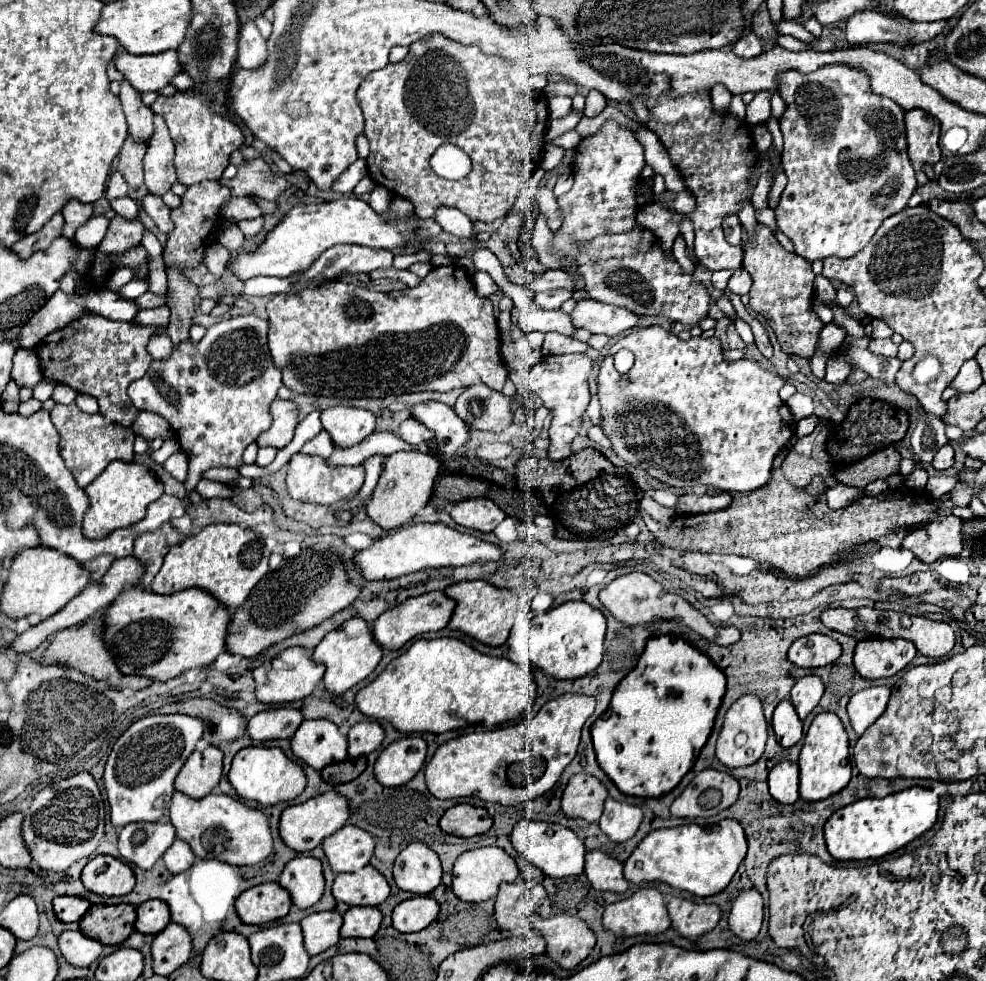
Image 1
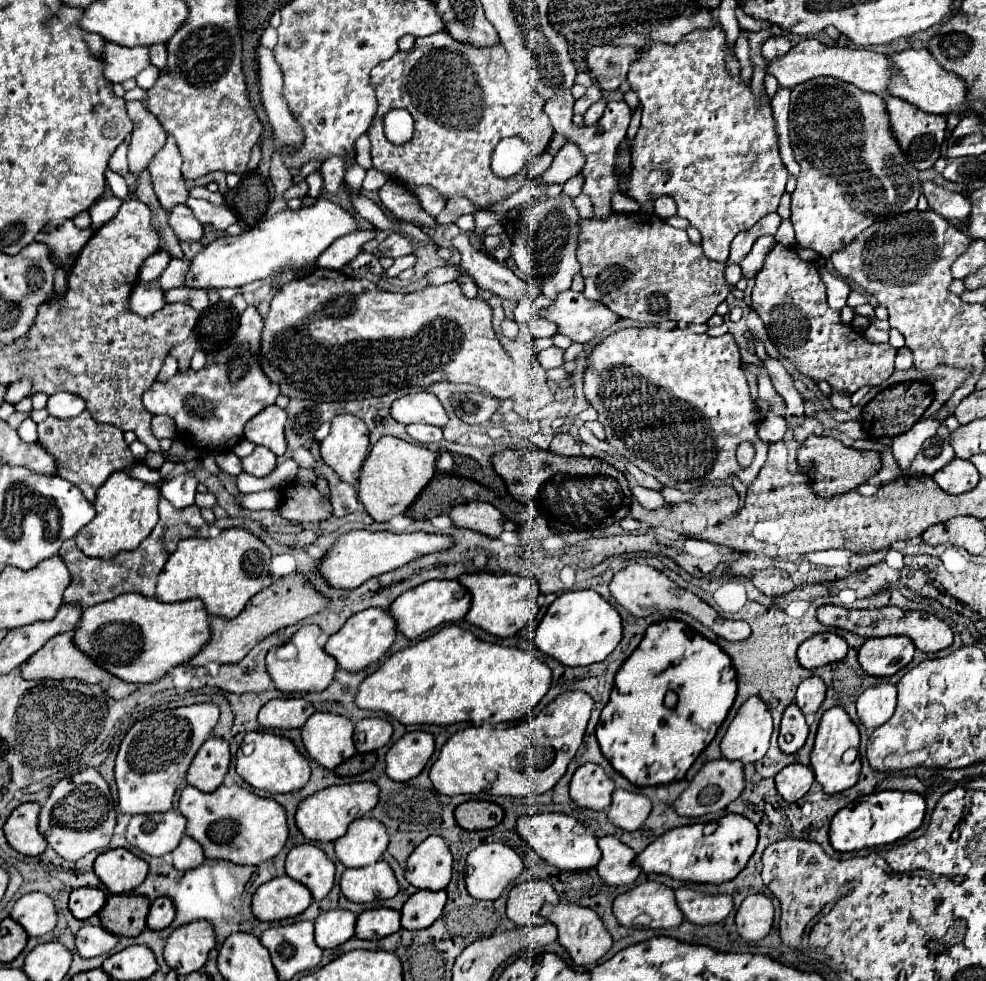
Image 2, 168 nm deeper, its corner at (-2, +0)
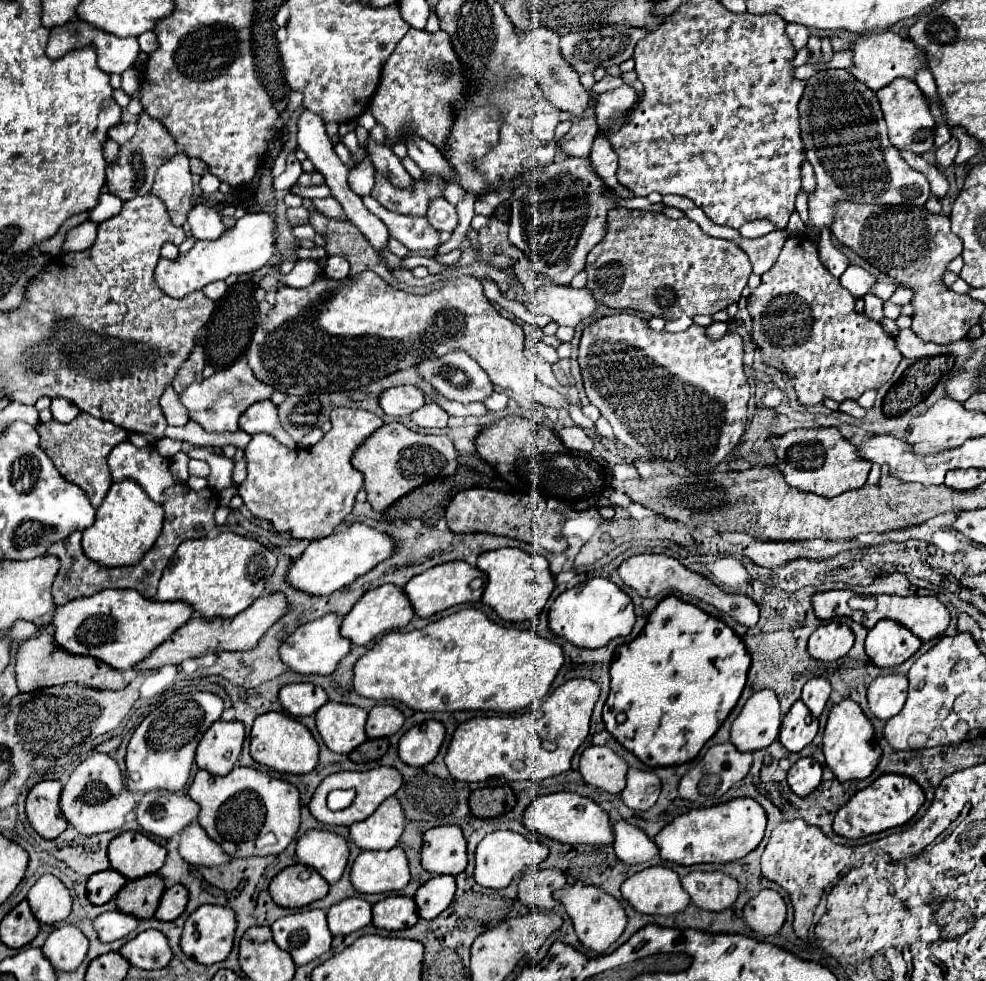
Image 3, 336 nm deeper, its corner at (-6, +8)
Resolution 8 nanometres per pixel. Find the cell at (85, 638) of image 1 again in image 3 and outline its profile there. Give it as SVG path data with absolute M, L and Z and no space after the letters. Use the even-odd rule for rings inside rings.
M49 632L43 634L35 634L33 638L25 640L19 650L17 650L17 664L15 664L15 678L17 678L17 686L19 692L33 692L45 686L63 686L69 682L77 682L77 684L85 684L89 688L101 688L101 690L121 690L123 686L127 686L127 680L123 676L123 672L113 670L111 666L89 658L89 656L75 656L75 654L67 654L65 650L57 648L53 644L53 636Z

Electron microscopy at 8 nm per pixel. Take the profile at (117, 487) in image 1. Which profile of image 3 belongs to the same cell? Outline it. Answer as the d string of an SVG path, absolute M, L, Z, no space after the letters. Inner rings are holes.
M123 480L109 488L103 504L97 508L95 524L89 530L83 530L83 552L89 560L105 568L133 566L141 562L145 552L155 544L161 534L161 524L163 508L149 500L145 490L133 480Z

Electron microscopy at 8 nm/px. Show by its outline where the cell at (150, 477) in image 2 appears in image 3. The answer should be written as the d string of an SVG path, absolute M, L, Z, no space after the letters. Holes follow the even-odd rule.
M125 440L109 452L107 464L113 482L133 480L157 504L163 504L165 490L177 484L177 480L171 476L169 470L171 458L161 456L155 444L137 448L129 440Z

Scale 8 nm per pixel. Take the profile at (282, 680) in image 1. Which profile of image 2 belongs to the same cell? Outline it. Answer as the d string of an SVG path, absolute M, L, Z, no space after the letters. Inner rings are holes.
M303 626L285 645L276 649L271 648L267 652L267 674L271 676L275 688L285 694L325 690L337 670L337 662L333 656L325 654L323 644L325 644L325 636L319 630L319 626Z

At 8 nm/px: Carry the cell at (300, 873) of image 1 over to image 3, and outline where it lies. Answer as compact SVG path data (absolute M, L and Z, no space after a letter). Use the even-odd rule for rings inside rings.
M309 830L297 842L297 860L313 866L329 884L335 884L345 872L349 844L343 836L327 830Z

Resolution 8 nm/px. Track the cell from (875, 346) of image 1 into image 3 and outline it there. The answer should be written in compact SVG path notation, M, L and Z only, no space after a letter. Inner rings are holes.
M803 234L787 238L777 262L761 276L761 286L747 298L747 310L753 318L749 342L763 352L763 362L767 366L777 368L791 380L797 400L803 406L815 406L825 398L837 402L849 398L857 400L865 390L877 390L889 382L903 358L895 340L879 322L855 312L855 298L841 286L839 278L831 276L825 266L821 266L815 242Z

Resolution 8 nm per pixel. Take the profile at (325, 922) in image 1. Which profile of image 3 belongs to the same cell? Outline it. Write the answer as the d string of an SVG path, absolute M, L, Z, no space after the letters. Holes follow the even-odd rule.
M347 898L333 904L327 912L333 934L351 934L371 922L371 904L363 898Z

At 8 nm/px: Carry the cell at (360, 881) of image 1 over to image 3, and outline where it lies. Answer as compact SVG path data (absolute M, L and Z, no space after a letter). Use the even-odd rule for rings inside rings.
M403 848L363 850L353 868L351 882L361 894L397 892L409 884L409 862Z

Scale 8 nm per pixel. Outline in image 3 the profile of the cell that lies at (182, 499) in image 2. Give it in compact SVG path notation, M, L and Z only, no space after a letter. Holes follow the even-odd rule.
M189 460L189 474L193 476L209 476L209 464L205 460Z

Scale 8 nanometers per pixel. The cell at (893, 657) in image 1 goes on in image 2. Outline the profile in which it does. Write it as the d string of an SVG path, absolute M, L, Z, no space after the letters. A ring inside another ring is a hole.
M869 638L859 648L859 664L869 676L893 676L913 660L913 654L915 646L911 638Z

